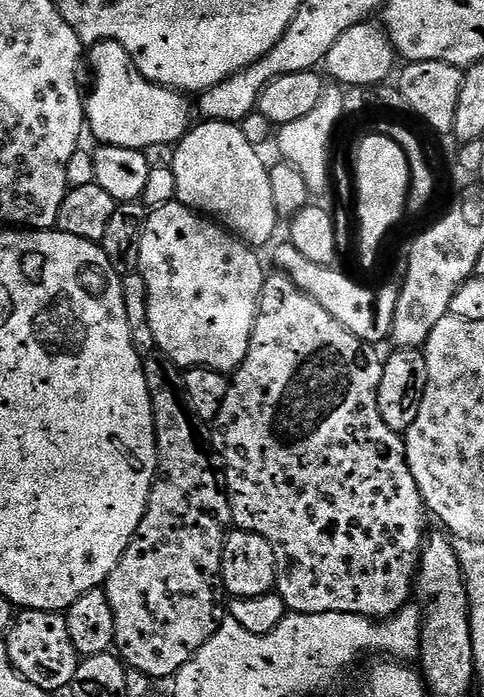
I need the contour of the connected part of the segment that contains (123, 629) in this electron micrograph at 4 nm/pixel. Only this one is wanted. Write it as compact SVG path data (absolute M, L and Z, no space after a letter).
M159 352L144 359L150 390L153 431L156 433L158 470L145 516L118 566L110 573L110 595L116 600L113 612L114 652L129 669L180 669L218 630L226 618L226 593L222 578L224 540L230 531L228 467L222 448L210 442L211 425L202 422L184 394L183 371L173 357Z

